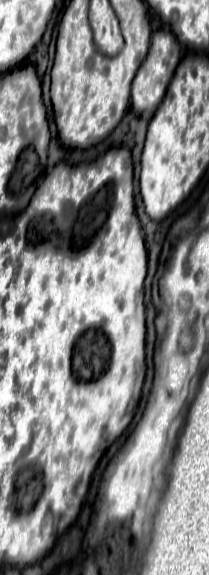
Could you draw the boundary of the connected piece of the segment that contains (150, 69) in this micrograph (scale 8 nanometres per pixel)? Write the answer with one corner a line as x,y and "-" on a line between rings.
160,28
152,34
150,52
132,84
132,110
138,116
152,118
152,114
160,106
160,100
164,100
166,96
166,88
180,58
182,48
168,30

